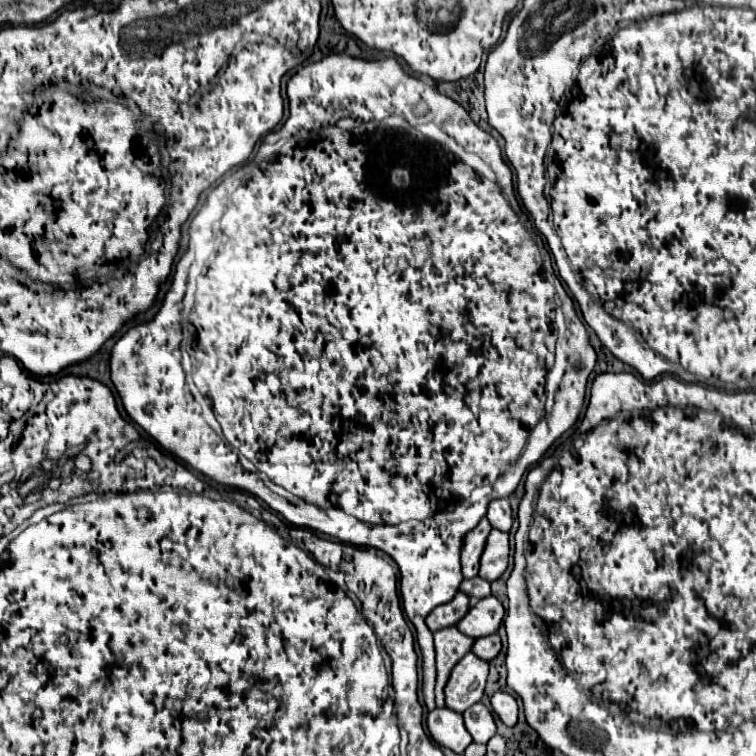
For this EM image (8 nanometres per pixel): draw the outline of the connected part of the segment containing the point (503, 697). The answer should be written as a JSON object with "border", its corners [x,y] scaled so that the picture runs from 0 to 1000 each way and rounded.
{"border":[[[656,915],[648,923],[648,931],[651,931],[651,939],[659,944],[659,950],[669,960],[680,960],[683,958],[683,952],[685,952],[685,931],[683,931],[677,918],[672,918],[672,915]]]}

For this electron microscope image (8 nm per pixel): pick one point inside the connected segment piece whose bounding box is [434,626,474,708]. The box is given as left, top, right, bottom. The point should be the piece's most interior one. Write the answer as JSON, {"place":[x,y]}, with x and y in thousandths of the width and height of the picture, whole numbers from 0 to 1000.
{"place":[597,852]}

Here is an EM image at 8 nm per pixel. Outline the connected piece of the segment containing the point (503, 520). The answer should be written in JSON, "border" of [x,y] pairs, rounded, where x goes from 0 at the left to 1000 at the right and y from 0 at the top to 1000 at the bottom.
{"border":[[[669,659],[664,661],[651,661],[646,669],[646,683],[651,698],[659,698],[664,704],[672,704],[677,696],[677,672]]]}

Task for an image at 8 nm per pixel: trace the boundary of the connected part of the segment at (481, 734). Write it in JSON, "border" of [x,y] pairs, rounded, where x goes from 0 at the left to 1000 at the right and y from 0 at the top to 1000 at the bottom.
{"border":[[[627,931],[614,942],[614,958],[619,968],[624,971],[627,981],[632,984],[646,984],[646,979],[656,971],[656,958],[651,942],[638,931]]]}

